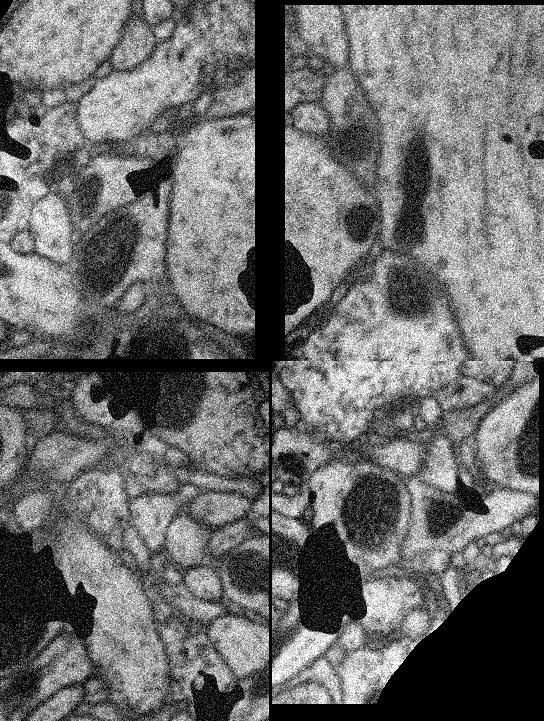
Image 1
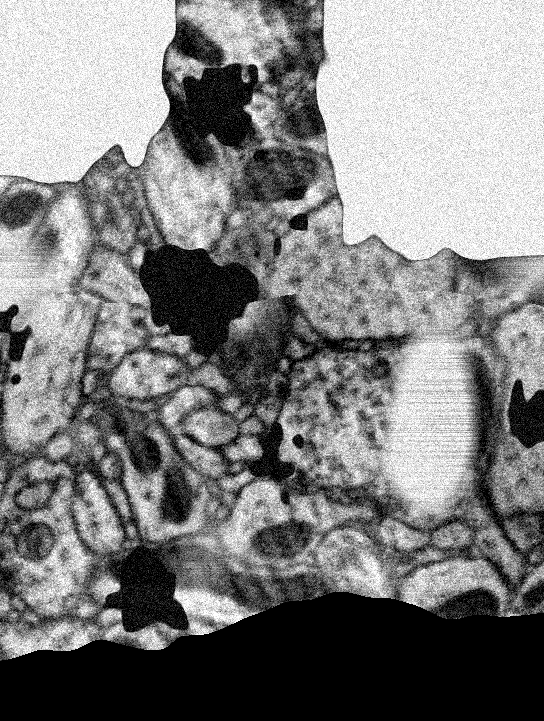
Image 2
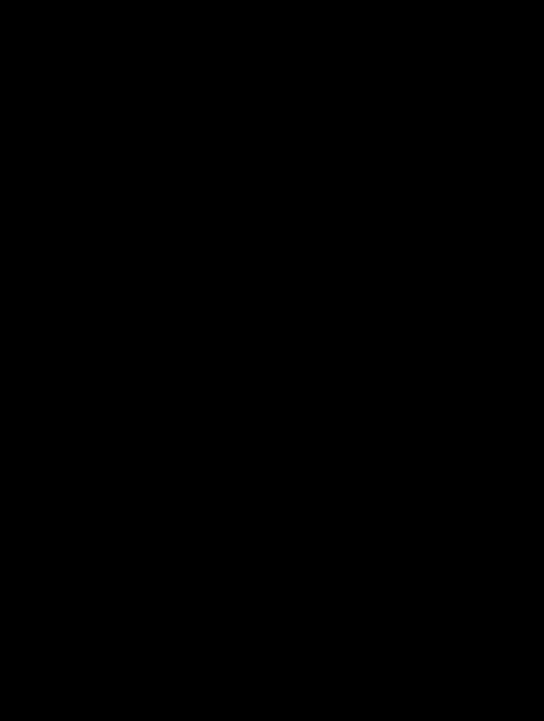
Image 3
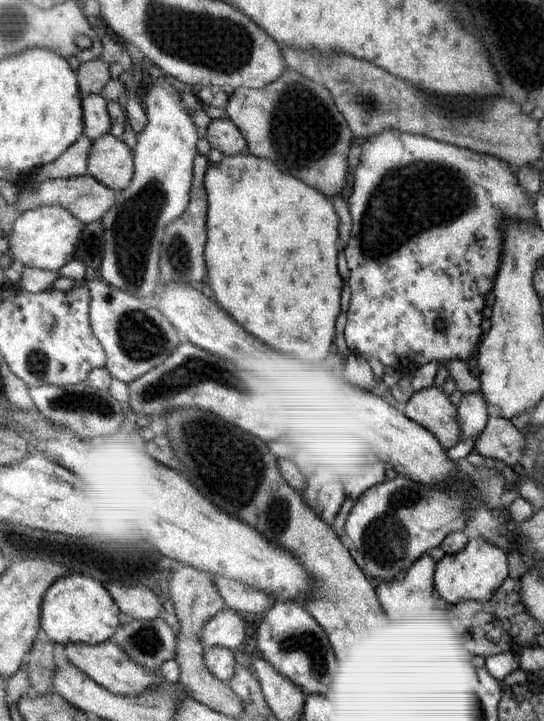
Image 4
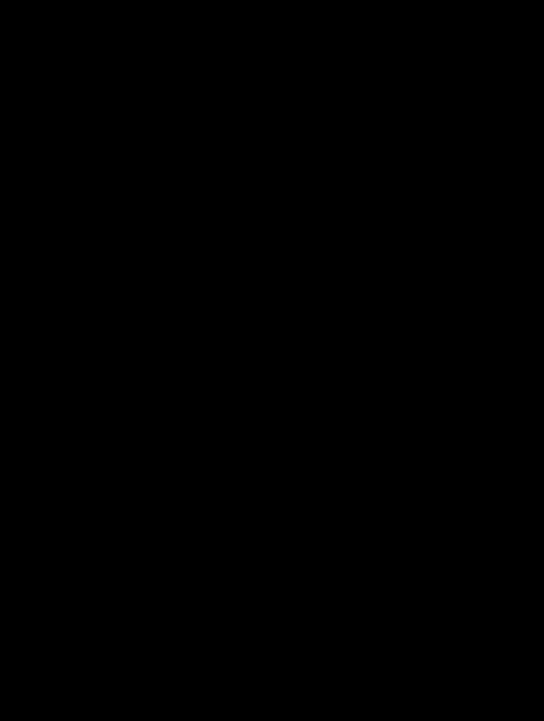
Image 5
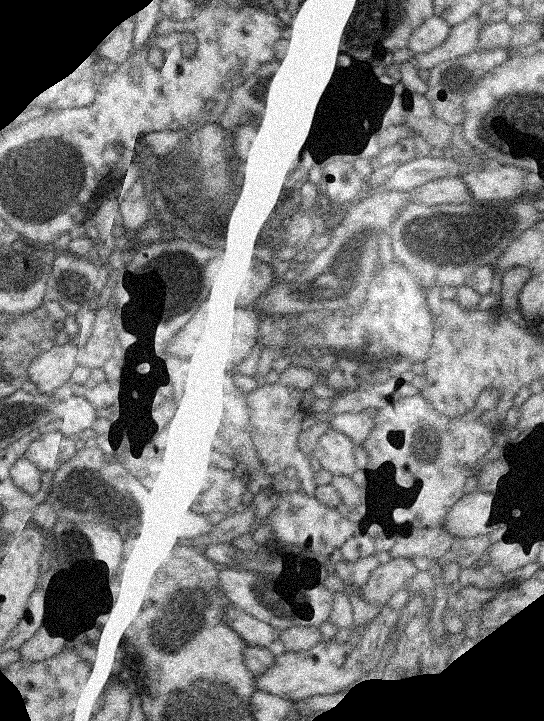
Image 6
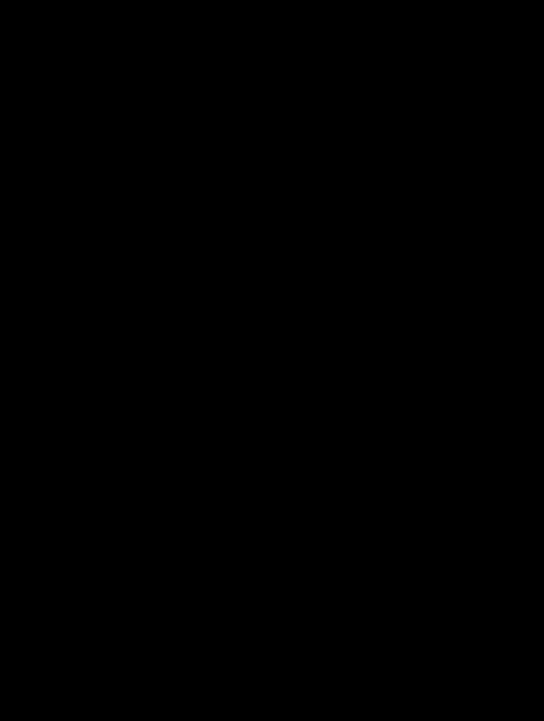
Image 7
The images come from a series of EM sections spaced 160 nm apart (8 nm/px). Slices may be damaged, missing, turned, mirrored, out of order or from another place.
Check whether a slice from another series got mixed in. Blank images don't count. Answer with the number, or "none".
6

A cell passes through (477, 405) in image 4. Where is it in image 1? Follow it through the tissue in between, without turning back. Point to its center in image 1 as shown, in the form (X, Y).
(221, 543)

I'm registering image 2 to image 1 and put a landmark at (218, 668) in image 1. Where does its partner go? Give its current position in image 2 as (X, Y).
(65, 524)

